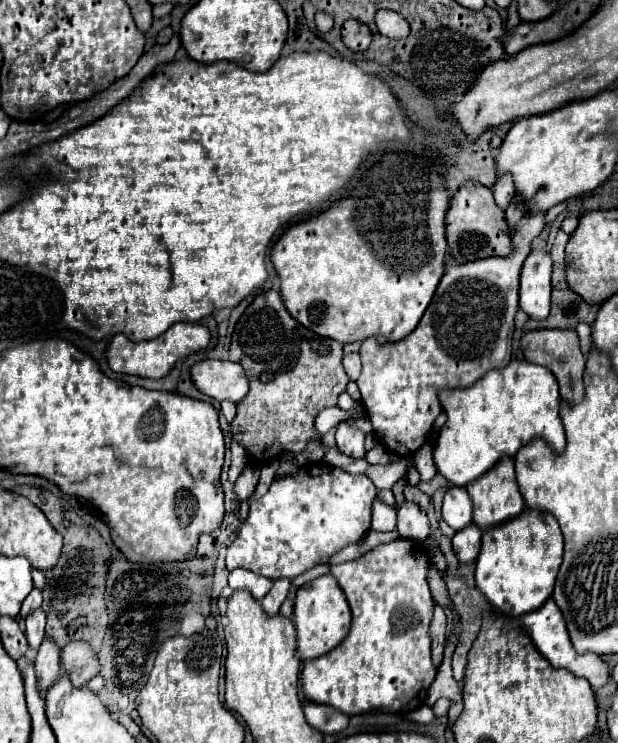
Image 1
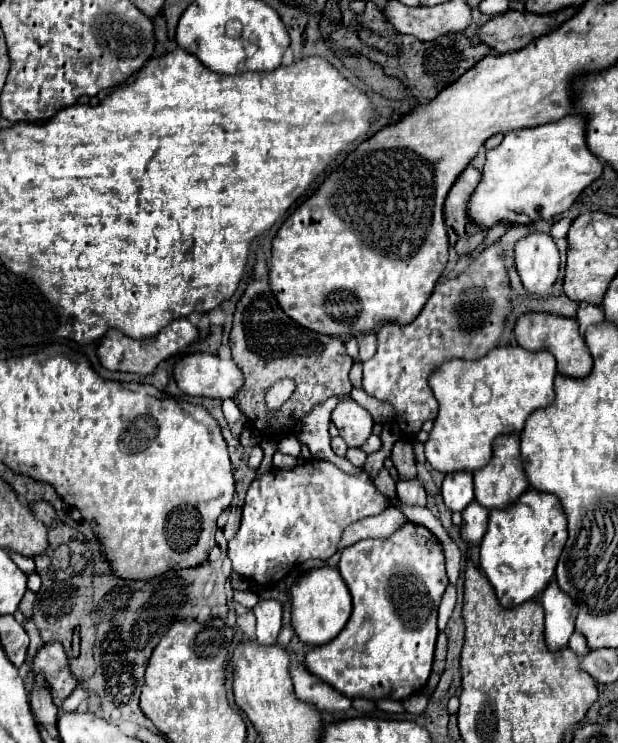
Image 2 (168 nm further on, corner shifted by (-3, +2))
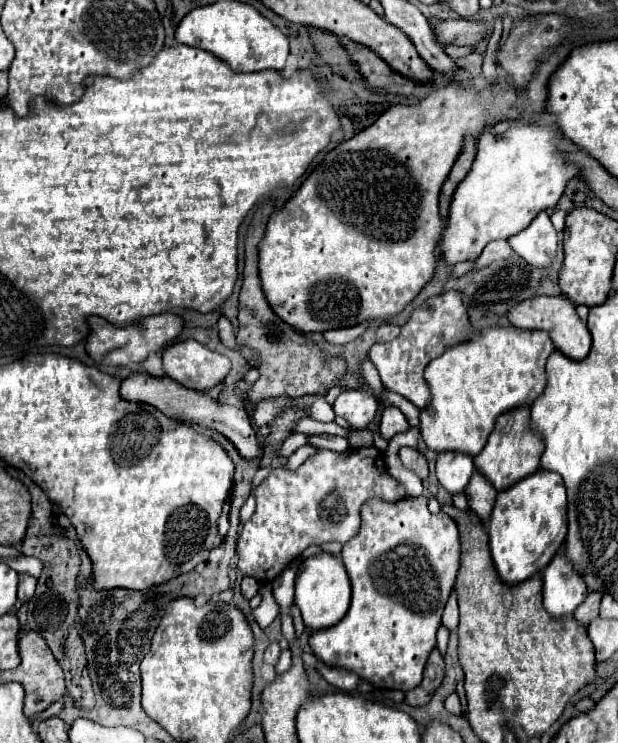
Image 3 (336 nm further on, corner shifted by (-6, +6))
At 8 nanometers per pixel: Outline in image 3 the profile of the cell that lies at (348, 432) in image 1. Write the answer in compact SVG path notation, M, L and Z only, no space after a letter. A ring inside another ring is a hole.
M344 390L332 408L336 416L346 418L354 428L366 428L378 410L378 398L362 390Z

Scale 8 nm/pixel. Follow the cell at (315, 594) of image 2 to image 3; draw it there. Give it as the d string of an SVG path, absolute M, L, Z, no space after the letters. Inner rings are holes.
M322 552L318 556L306 558L302 562L302 568L296 576L296 594L294 594L294 604L300 608L304 624L310 630L324 630L328 626L334 626L340 622L340 618L348 612L352 598L352 588L350 588L350 578L346 574L346 568L342 560L334 554Z

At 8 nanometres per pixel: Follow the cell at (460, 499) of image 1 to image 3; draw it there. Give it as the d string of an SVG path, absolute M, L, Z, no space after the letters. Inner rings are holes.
M440 452L436 458L436 476L438 482L450 492L458 494L466 488L474 472L474 462L466 454L458 452Z

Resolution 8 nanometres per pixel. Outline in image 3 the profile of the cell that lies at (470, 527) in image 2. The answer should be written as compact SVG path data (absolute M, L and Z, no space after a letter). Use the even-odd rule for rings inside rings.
M474 470L474 474L472 474L472 478L470 478L464 494L468 498L470 510L476 512L482 522L486 522L490 518L492 508L494 508L496 488L488 480L484 480L484 476L478 474L478 470Z

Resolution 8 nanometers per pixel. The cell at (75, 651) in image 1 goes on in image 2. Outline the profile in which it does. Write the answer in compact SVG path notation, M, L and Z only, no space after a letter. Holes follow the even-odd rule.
M59 642L45 644L37 652L37 656L33 660L33 672L35 674L43 672L47 676L47 684L51 684L51 688L55 692L57 706L61 706L79 684L79 680L71 672L63 644L59 644Z

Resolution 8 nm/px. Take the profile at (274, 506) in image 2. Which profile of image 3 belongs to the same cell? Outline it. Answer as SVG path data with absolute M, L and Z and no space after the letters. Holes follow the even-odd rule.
M370 446L370 448L352 448L348 452L332 452L332 450L318 450L310 456L298 470L282 470L272 468L268 478L254 490L256 496L256 512L254 516L244 522L242 534L238 536L238 570L244 576L252 576L262 582L272 582L296 556L300 556L308 546L324 544L324 542L348 542L360 530L360 508L372 496L382 496L384 500L396 502L404 498L404 486L392 478L384 464L384 454Z

